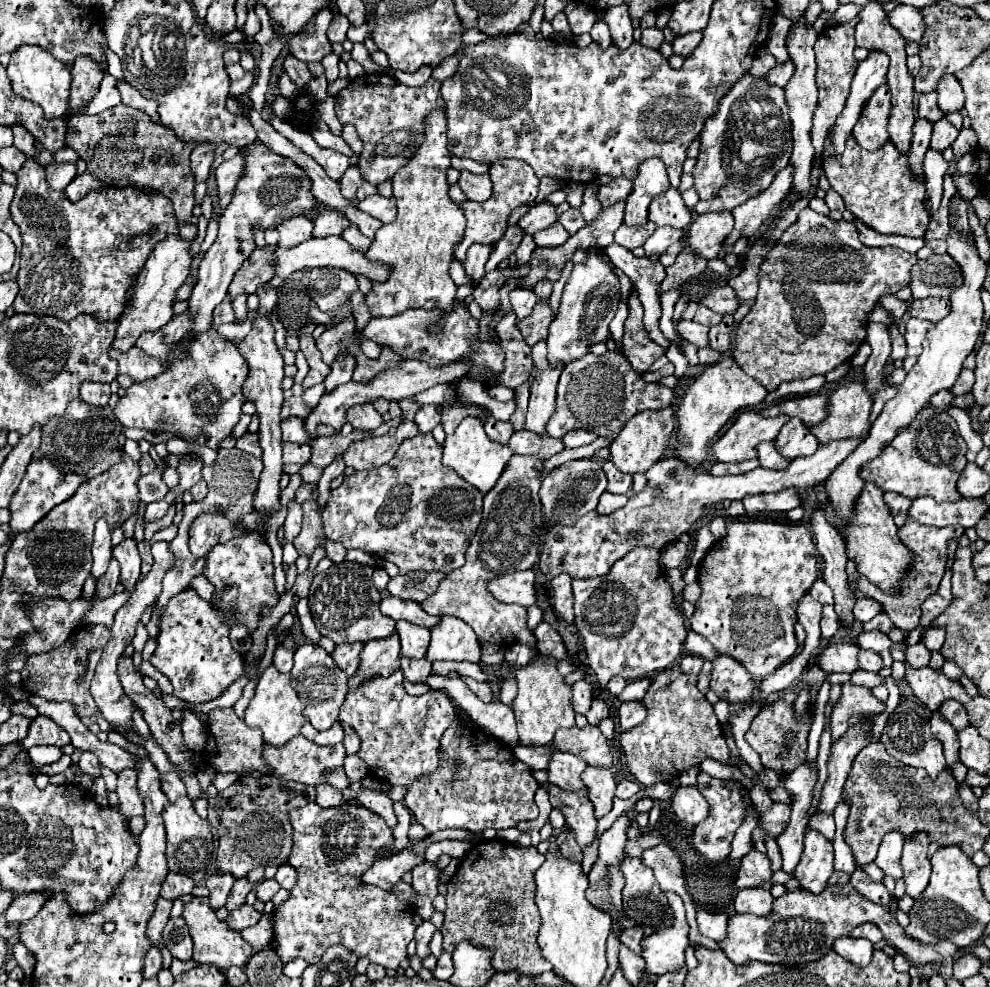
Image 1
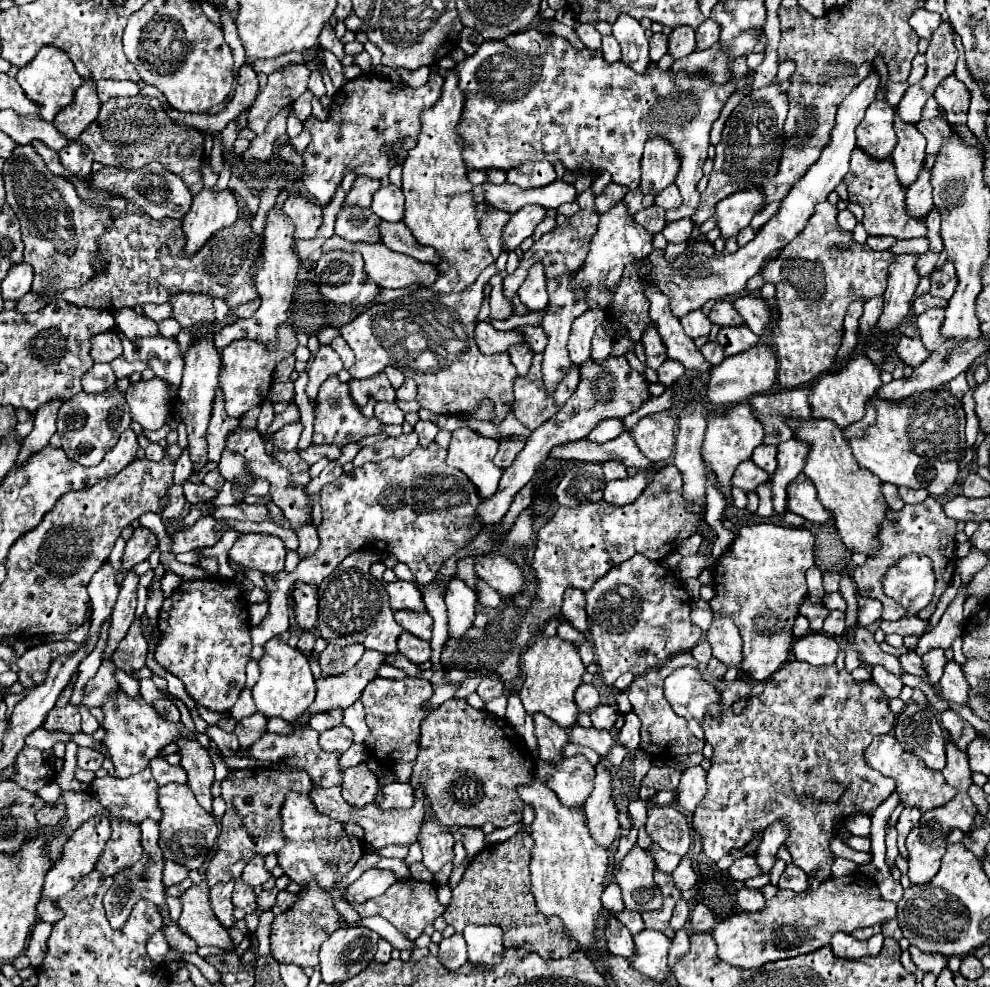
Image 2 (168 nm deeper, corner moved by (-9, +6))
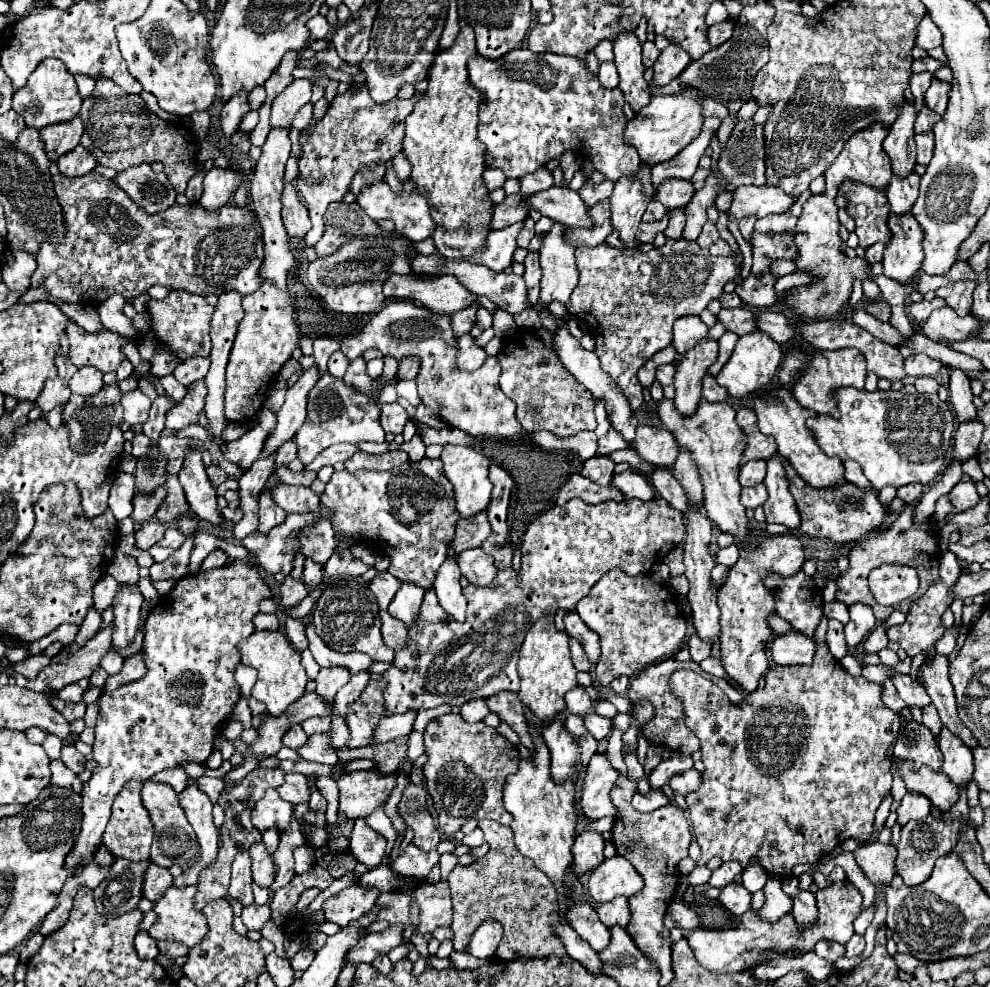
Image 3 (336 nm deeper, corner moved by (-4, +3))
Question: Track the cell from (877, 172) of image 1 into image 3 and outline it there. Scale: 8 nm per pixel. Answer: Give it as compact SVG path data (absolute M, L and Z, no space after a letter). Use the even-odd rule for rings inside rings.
M844 182L840 192L850 198L846 212L856 222L856 234L860 238L860 246L868 248L876 242L886 242L888 226L884 218L888 218L890 212L886 194L856 182Z

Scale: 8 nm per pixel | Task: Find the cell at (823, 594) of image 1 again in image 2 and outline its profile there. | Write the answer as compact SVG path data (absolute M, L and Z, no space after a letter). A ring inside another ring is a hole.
M833 591L833 593L827 593L825 597L823 597L823 605L827 607L827 609L845 609L847 605L845 605L845 599L841 597L841 591Z

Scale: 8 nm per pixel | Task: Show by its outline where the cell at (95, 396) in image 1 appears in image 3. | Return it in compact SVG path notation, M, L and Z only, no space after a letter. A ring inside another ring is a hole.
M78 368L78 372L70 378L68 382L68 388L74 392L74 394L96 394L100 390L100 386L104 384L102 382L102 372L100 370L92 370L92 368Z

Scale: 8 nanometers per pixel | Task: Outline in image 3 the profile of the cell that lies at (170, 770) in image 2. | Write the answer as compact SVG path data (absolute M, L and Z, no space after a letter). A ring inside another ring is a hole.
M168 768L168 770L162 770L162 772L156 774L152 780L164 782L164 784L172 786L178 794L180 794L182 790L186 790L186 786L188 786L188 774L186 774L182 768Z

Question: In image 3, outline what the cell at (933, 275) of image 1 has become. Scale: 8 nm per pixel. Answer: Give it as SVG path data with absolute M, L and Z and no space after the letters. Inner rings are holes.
M967 279L950 282L936 290L935 294L937 297L944 299L948 306L954 309L959 316L963 317L971 312L974 289L974 281Z

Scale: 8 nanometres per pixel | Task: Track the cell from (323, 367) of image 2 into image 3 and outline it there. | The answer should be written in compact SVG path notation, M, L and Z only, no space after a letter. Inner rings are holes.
M312 366L300 376L300 380L292 388L288 388L286 400L284 400L282 408L278 410L278 422L272 428L272 432L268 434L268 438L264 440L264 448L260 452L262 458L272 456L284 442L292 440L296 430L304 424L308 390L312 390L312 386L318 382L318 378L320 378L320 374L318 374L316 366Z

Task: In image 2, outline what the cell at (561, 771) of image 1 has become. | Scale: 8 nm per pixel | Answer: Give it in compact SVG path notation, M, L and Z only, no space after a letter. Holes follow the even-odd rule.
M537 715L535 719L535 735L539 741L539 757L549 765L559 765L563 757L563 747L567 745L567 733L557 723L549 723L545 715Z

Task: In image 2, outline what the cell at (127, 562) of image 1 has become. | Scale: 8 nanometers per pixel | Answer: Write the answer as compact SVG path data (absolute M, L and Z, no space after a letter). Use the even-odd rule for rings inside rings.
M127 571L121 591L119 591L119 599L113 607L113 617L111 617L113 621L111 621L111 631L109 631L109 643L105 649L105 659L109 659L113 655L119 641L127 635L127 629L135 619L137 585L139 585L139 575L135 571Z

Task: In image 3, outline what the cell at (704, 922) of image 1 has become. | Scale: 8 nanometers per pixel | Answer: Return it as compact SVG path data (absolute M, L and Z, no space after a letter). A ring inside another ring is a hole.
M678 900L678 902L672 902L668 914L670 914L670 918L672 918L684 932L692 932L692 930L696 930L696 928L700 926L698 914L696 914L694 910L686 908L680 900Z

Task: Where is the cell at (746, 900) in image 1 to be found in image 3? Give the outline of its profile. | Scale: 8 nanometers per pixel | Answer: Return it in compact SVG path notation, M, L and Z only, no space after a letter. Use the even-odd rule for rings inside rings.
M728 884L722 888L718 900L722 902L724 908L728 908L734 916L742 916L746 910L750 910L750 900L752 900L752 894L742 886L742 884Z

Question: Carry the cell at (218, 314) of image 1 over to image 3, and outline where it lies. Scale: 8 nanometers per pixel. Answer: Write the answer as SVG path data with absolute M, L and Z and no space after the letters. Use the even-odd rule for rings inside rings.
M52 162L50 174L64 214L64 236L56 244L48 240L40 244L38 268L32 274L30 288L42 286L46 292L66 302L94 306L108 300L114 292L124 298L140 296L154 284L170 286L174 290L184 288L186 292L205 297L208 294L218 296L224 290L238 290L242 296L252 294L252 290L258 290L264 282L260 278L260 266L264 262L262 226L248 206L226 204L216 212L210 212L198 202L190 202L186 206L174 204L164 212L146 214L116 182L102 178L96 170L80 178L66 178L60 174L56 162Z

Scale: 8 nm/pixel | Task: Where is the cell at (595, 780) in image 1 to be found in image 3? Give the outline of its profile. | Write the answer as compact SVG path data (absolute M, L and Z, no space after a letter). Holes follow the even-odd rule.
M582 832L578 834L574 846L572 846L572 872L576 876L582 876L590 870L594 870L604 860L604 840L596 832Z

